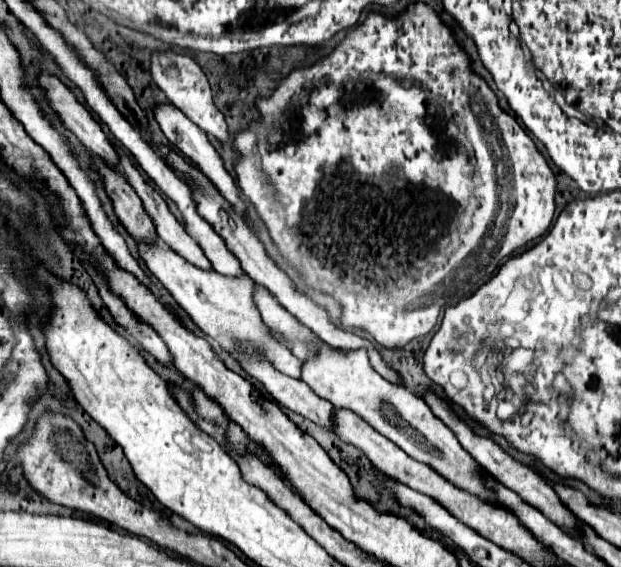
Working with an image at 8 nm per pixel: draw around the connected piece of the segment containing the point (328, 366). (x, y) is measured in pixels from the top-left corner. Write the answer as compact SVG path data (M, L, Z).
M323 345L319 357L307 361L303 365L301 379L323 399L331 401L337 409L349 409L363 417L371 427L383 433L387 439L397 443L407 455L413 459L427 463L439 475L443 475L453 485L487 499L487 489L483 485L483 467L471 459L471 455L459 445L453 431L437 419L431 409L425 405L419 395L407 391L405 387L397 387L383 379L369 365L365 351L333 351L329 345Z

